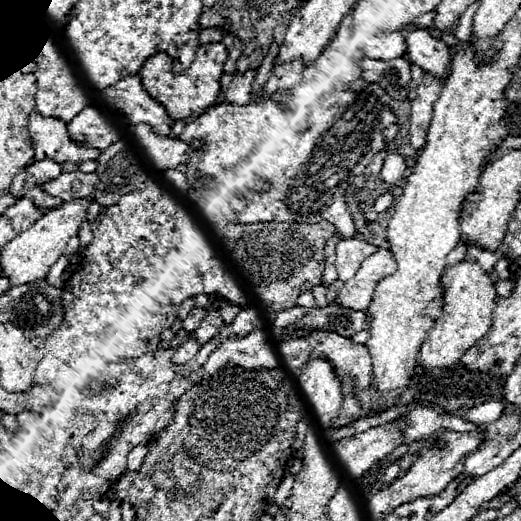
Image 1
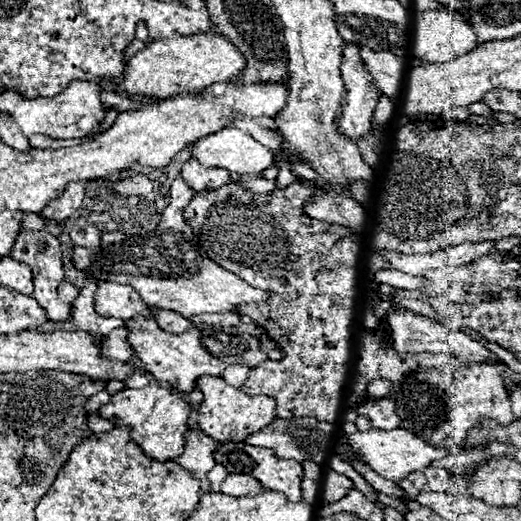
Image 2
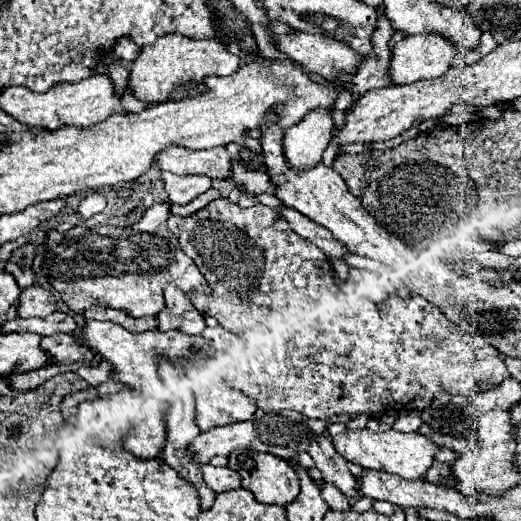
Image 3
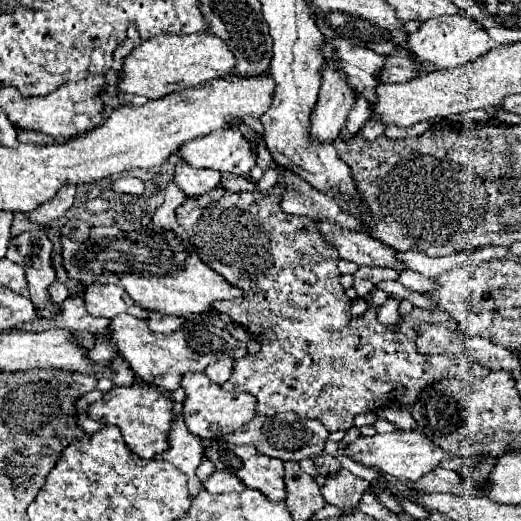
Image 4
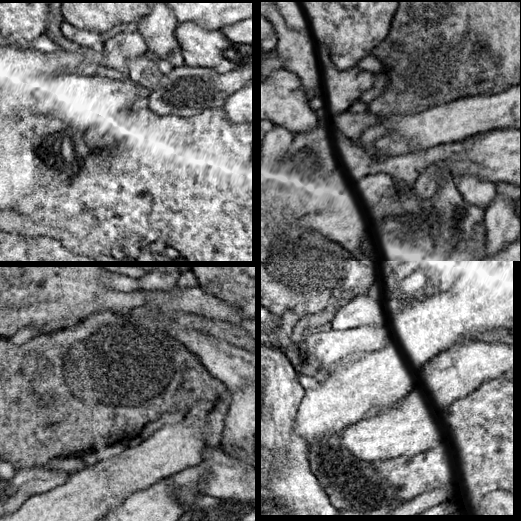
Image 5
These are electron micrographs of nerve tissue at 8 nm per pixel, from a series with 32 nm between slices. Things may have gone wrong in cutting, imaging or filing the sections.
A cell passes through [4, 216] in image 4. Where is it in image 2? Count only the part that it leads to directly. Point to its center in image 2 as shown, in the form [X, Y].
[0, 233]

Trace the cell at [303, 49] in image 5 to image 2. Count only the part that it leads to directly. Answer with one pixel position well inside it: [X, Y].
[198, 460]

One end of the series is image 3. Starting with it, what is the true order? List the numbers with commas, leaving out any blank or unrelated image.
3, 1, 5, 4, 2

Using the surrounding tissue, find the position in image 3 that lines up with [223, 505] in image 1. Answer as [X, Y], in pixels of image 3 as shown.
[497, 157]

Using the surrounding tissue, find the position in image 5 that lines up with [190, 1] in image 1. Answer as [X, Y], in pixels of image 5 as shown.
[381, 23]

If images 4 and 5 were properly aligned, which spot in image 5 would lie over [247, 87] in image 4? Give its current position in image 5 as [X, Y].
[325, 419]

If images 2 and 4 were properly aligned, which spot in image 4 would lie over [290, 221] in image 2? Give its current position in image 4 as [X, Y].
[273, 219]

